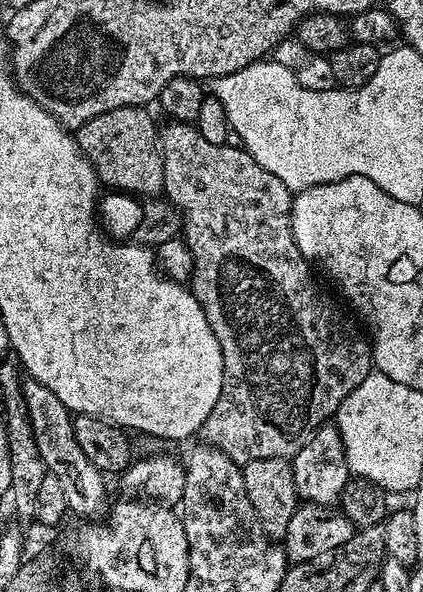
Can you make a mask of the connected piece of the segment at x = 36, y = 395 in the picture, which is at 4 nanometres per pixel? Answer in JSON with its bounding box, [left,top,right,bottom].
[22,377,108,521]

